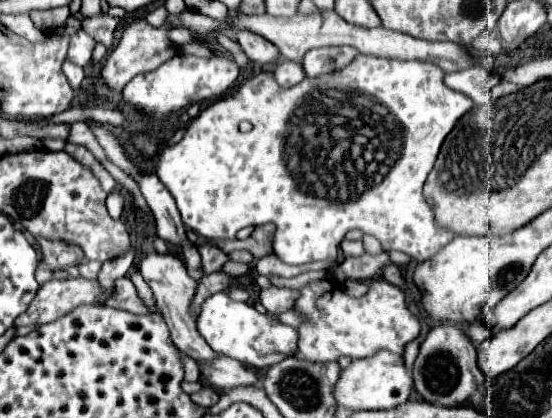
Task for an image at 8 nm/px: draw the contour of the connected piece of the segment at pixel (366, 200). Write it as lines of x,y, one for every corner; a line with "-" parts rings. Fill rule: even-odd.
358,55
344,71
334,71
316,79
304,79
302,83
282,89
274,75
268,71
262,71
248,79
236,95
220,99
212,105
208,105
186,129
182,141
178,141
174,147
164,147
158,155
158,165
156,165
156,175
158,179
166,185
170,195
174,197
178,211
182,215
182,223
190,227
192,231
204,235
206,239
234,239
238,229
244,229
248,225
264,225
264,223
274,223
274,241
272,249
276,257
284,263
290,265
300,265
300,263
312,263
312,261
326,261
326,259
336,259
338,247
344,239
344,235
350,229
362,229
364,233
370,233
378,237
384,249
398,249
404,251
406,255
414,257
416,261
428,261
434,257
444,245
448,245
454,239
454,233
450,229
442,229
434,221
434,211
422,197
422,185
434,167
434,161
438,157
440,145
446,139
446,135
452,131
456,121
474,107
474,101
458,91
452,91
444,85
444,71
434,65
434,63
424,63
424,61
398,61
398,59
384,59
384,57
368,57
368,55
-
242,121
252,123
252,129
248,133
240,131
238,125

